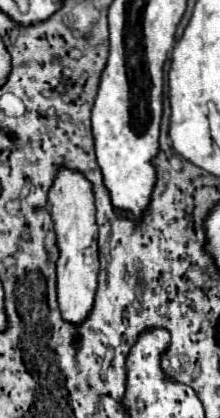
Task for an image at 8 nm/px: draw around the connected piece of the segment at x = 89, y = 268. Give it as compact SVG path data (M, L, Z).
M60 167L50 187L48 201L50 201L50 215L52 215L54 231L56 231L56 245L60 251L60 257L56 261L60 315L66 323L80 327L88 319L94 307L96 289L98 289L98 273L100 273L94 189L92 189L92 183L84 177L84 173L70 167Z

